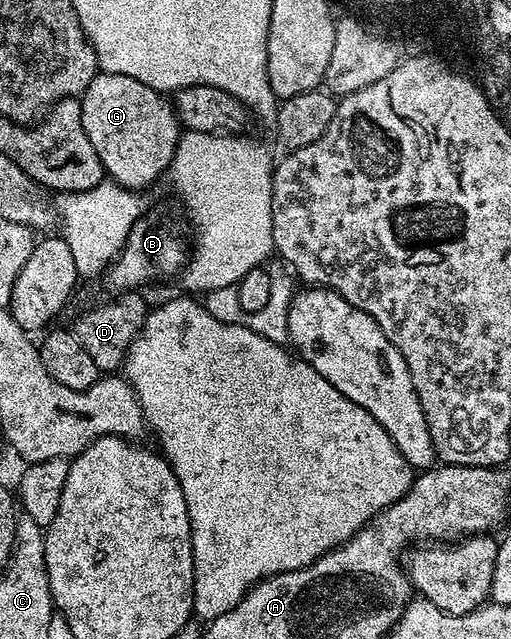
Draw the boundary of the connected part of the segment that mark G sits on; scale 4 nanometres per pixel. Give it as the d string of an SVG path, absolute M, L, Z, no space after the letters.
M100 71L79 96L82 129L98 153L105 176L120 186L139 187L150 184L167 170L182 134L171 102L155 91L151 82L126 77L122 73Z

